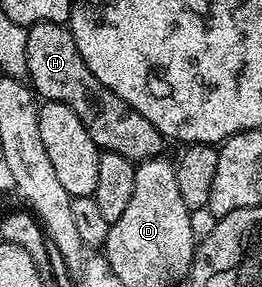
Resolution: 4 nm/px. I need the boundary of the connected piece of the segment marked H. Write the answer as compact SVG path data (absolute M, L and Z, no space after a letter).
M42 22L28 28L26 38L26 76L30 87L41 101L62 102L68 104L78 118L82 118L82 126L94 138L96 147L114 154L122 154L122 158L130 158L134 162L152 160L165 150L166 138L138 110L134 110L118 94L114 94L94 74L90 74L90 66L82 62L82 54L78 54L78 46L74 46L72 33L63 24Z

